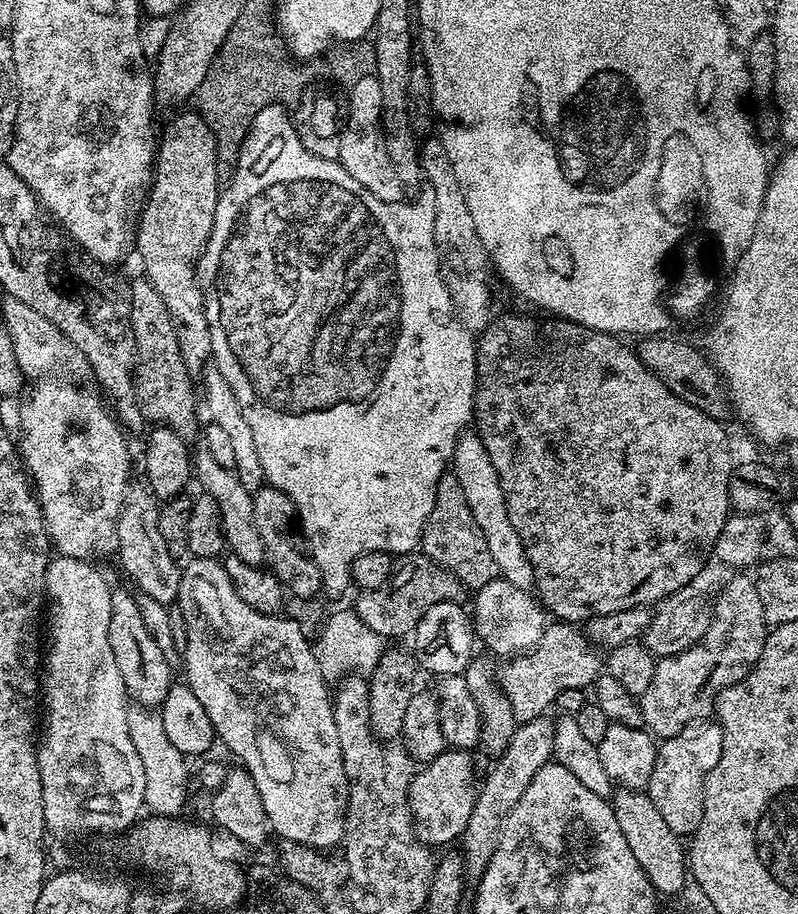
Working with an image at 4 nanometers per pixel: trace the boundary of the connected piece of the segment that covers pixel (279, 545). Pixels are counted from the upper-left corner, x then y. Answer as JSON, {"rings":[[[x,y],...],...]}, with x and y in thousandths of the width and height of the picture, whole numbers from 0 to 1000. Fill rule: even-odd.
{"rings":[[[332,532],[316,539],[316,554],[323,575],[323,589],[328,589],[335,620],[341,629],[348,632],[357,649],[362,653],[377,652],[381,656],[388,655],[393,650],[397,651],[402,647],[401,625],[391,614],[377,583],[368,577],[368,570],[372,568],[368,549],[363,549],[363,545],[353,536]]]}

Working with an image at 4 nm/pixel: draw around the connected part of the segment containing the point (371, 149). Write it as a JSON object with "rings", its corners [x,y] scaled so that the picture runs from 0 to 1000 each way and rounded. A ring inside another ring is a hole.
{"rings":[[[450,86],[442,90],[440,100],[440,117],[431,128],[429,147],[429,175],[426,179],[469,217],[479,221],[503,221],[509,211],[499,197],[489,174],[484,168],[484,160],[480,153],[477,140],[477,121],[480,119],[479,102],[475,98],[472,86]]]}

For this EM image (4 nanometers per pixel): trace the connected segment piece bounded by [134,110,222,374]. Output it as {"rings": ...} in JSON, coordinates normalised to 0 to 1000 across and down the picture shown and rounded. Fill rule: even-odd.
{"rings":[[[226,120],[219,124],[221,127],[211,137],[206,140],[206,146],[202,147],[201,153],[198,149],[198,161],[193,166],[193,183],[188,188],[188,201],[190,197],[190,207],[185,210],[185,220],[180,223],[180,233],[175,236],[175,246],[169,246],[168,249],[168,271],[175,275],[175,284],[180,288],[179,301],[193,313],[193,317],[198,317],[198,322],[203,322],[203,330],[208,330],[208,339],[213,341],[213,348],[217,356],[221,359],[221,370],[223,372],[223,383],[228,387],[228,396],[233,398],[233,405],[237,409],[254,408],[258,399],[262,397],[266,387],[266,375],[263,374],[263,365],[261,364],[261,349],[256,342],[256,324],[253,321],[252,310],[246,309],[246,302],[248,306],[248,290],[253,284],[253,277],[261,269],[261,260],[266,255],[266,248],[268,247],[268,234],[271,233],[271,226],[276,220],[276,211],[278,209],[278,202],[273,197],[273,188],[269,186],[271,179],[271,158],[268,147],[264,146],[263,139],[249,126],[246,120],[238,120],[238,123],[231,123]]]}

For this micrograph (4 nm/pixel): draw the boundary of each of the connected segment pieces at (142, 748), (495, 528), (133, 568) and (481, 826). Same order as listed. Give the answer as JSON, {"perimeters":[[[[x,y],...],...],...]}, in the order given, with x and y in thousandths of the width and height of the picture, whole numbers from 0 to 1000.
{"perimeters":[[[[165,772],[158,779],[158,810],[175,830],[175,845],[180,848],[180,880],[187,889],[197,893],[224,894],[236,875],[237,833],[208,807],[199,778]]],[[[583,470],[571,481],[564,516],[574,523],[574,532],[579,532],[579,540],[584,540],[589,562],[594,562],[594,571],[599,571],[599,580],[604,580],[604,589],[609,589],[609,597],[614,600],[614,611],[619,611],[625,633],[639,637],[639,641],[665,644],[670,640],[672,629],[659,611],[649,582],[644,580],[637,567],[634,545],[624,527],[624,514],[619,514],[619,505],[614,505],[614,497],[609,488],[604,488],[595,472]]],[[[163,532],[155,538],[153,558],[145,572],[145,604],[157,628],[177,643],[174,647],[179,651],[207,663],[219,662],[226,621],[222,609],[216,607],[198,580],[198,548],[184,533]]],[[[687,786],[647,792],[632,823],[620,828],[622,837],[613,842],[607,859],[600,859],[594,886],[589,889],[589,899],[584,899],[579,916],[583,964],[600,965],[605,961],[609,947],[614,947],[614,939],[619,939],[619,930],[624,930],[624,917],[629,917],[634,895],[639,895],[644,882],[649,882],[659,860],[669,853],[669,847],[674,847],[674,842],[693,830],[693,798],[693,789],[687,789]]]]}

